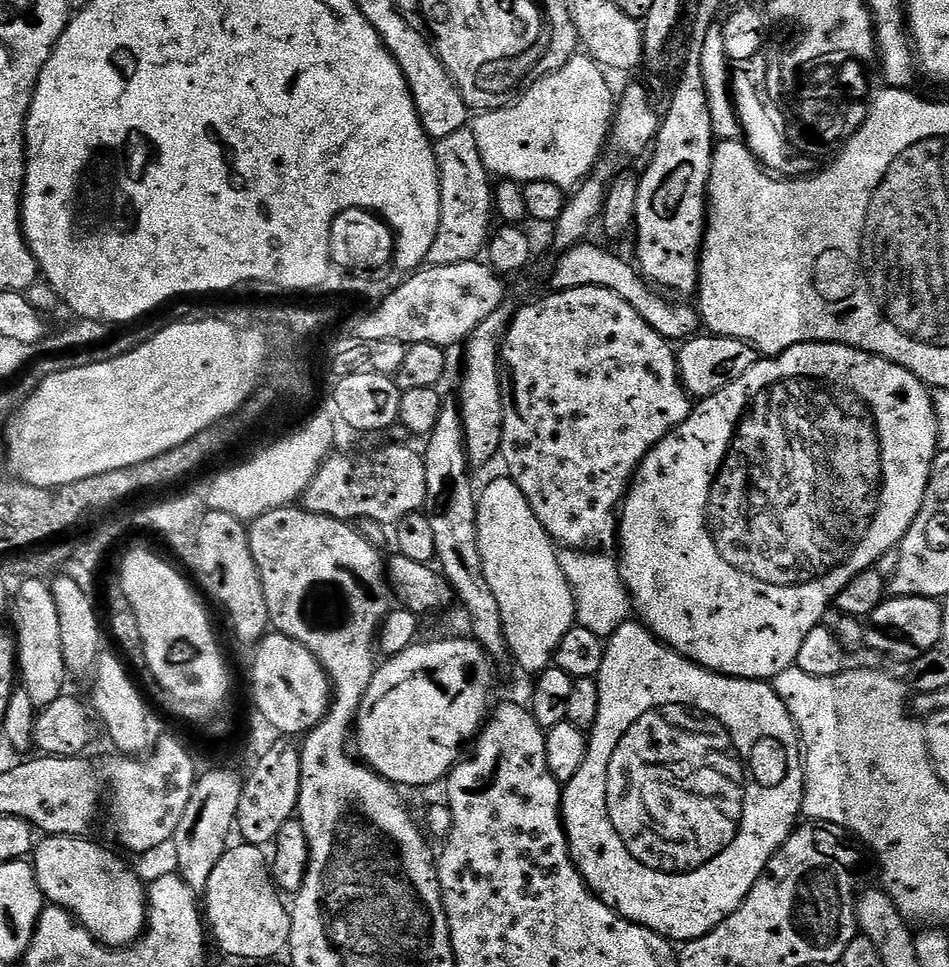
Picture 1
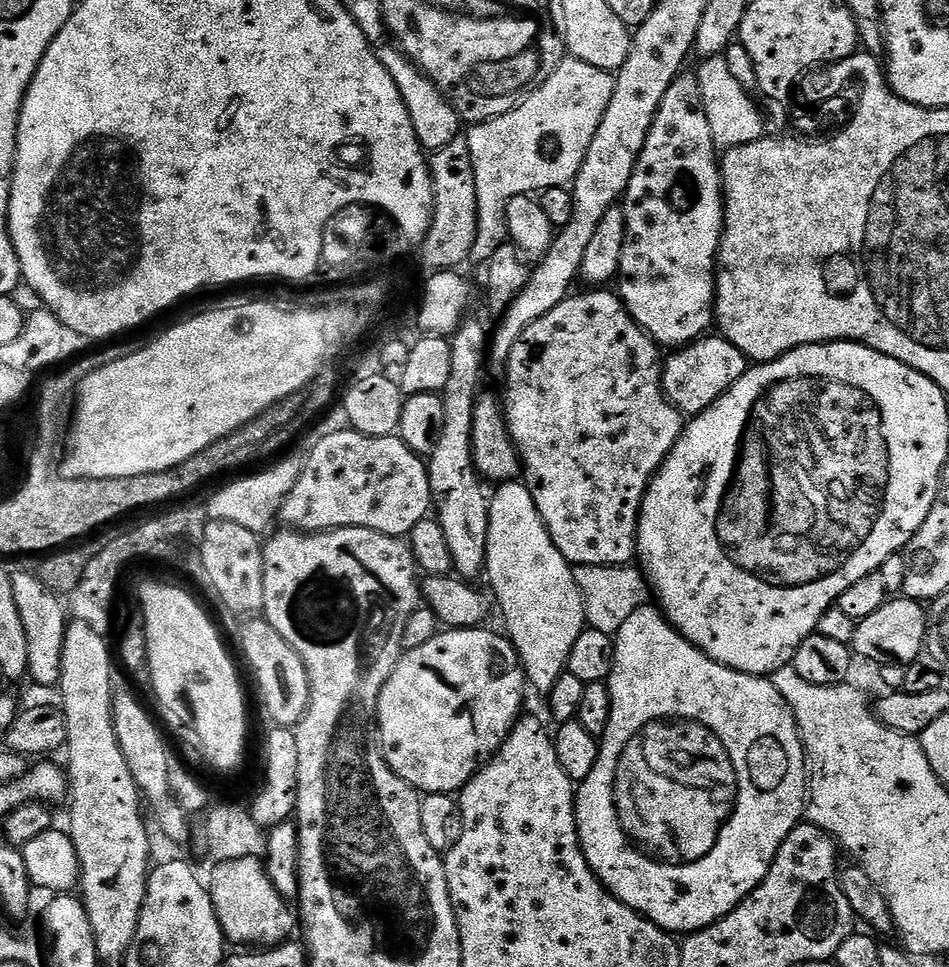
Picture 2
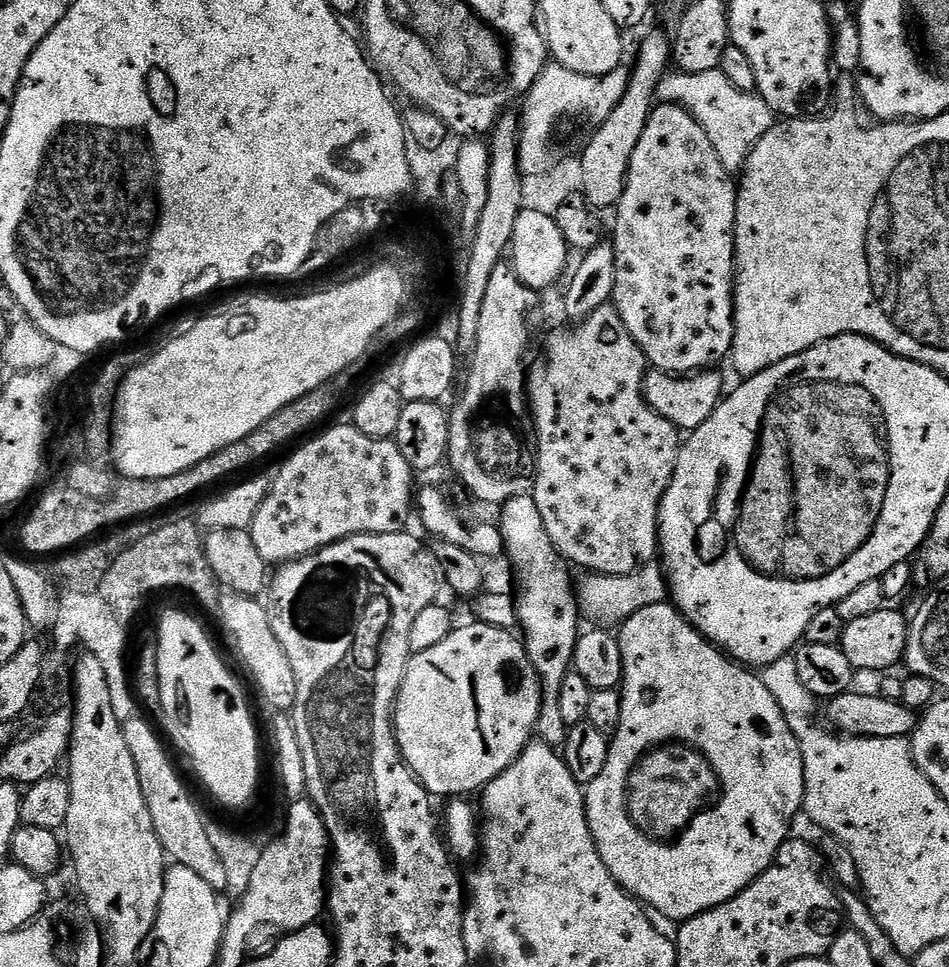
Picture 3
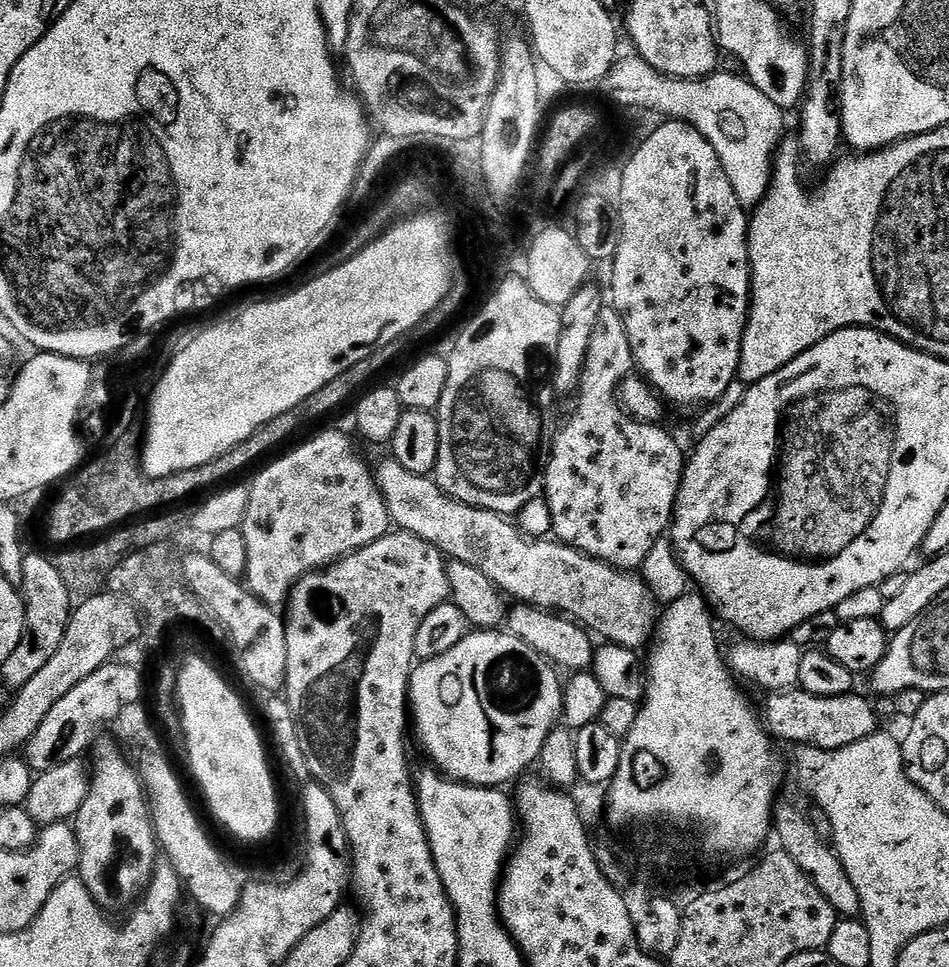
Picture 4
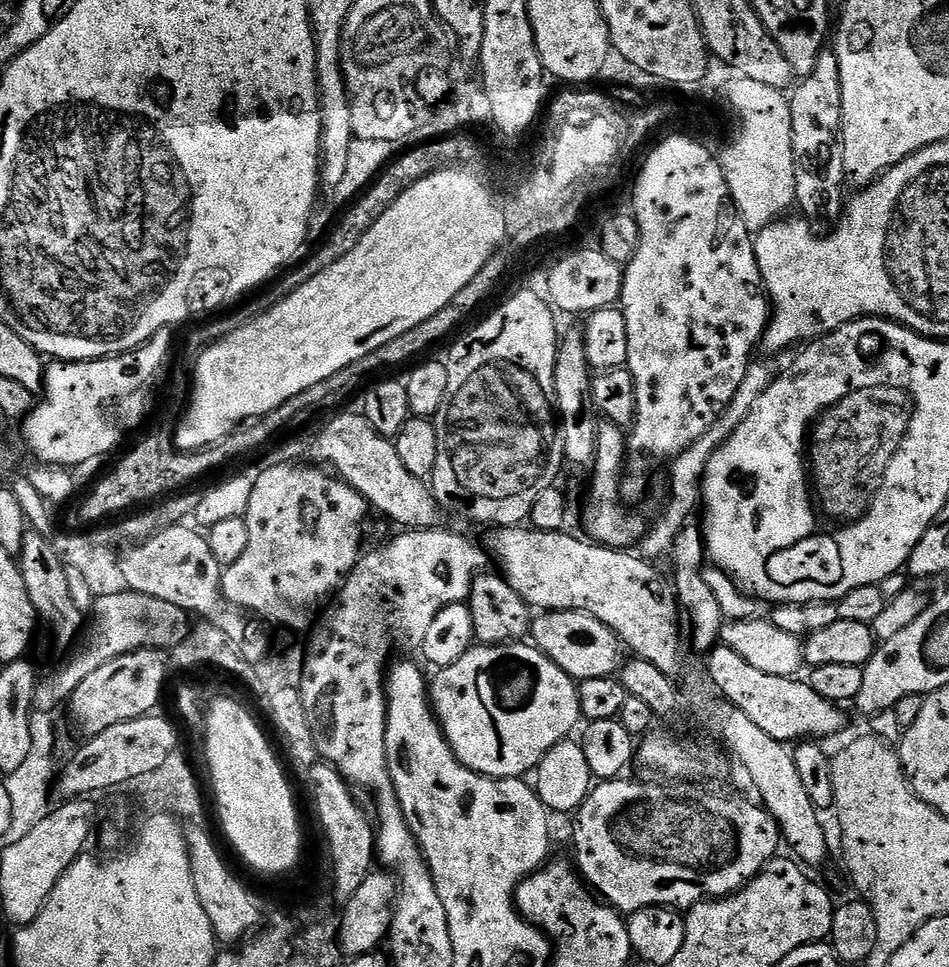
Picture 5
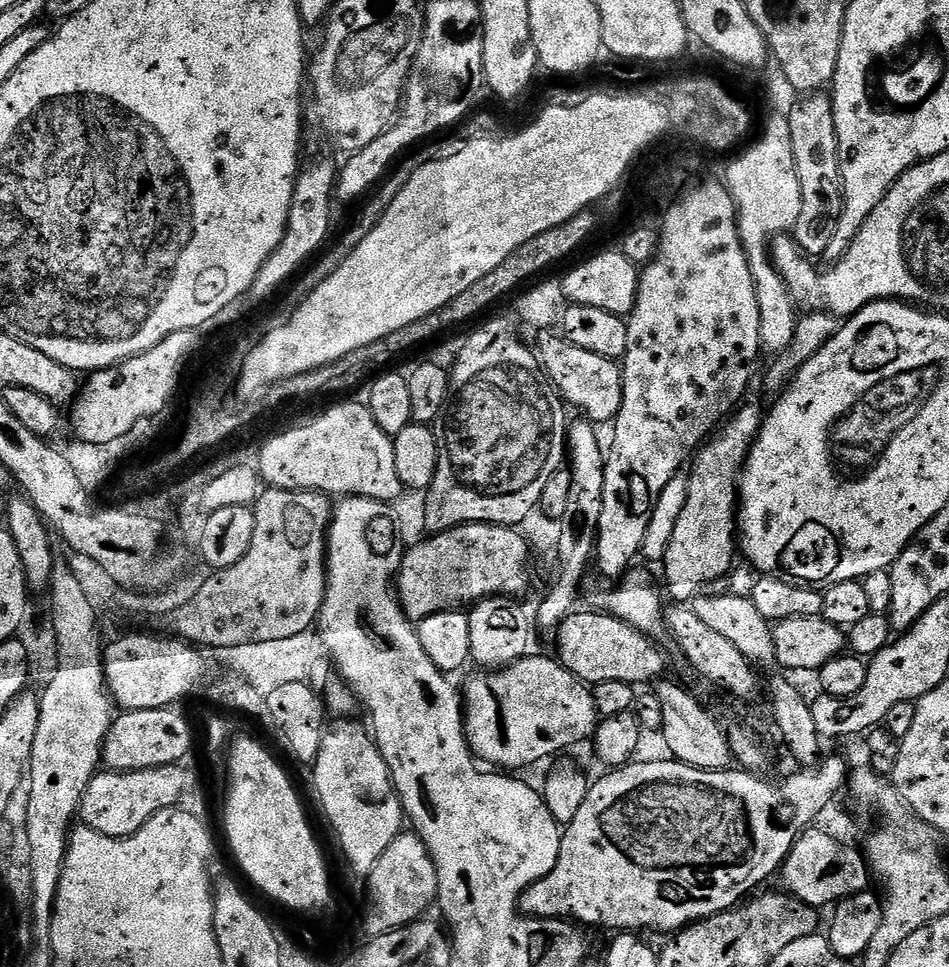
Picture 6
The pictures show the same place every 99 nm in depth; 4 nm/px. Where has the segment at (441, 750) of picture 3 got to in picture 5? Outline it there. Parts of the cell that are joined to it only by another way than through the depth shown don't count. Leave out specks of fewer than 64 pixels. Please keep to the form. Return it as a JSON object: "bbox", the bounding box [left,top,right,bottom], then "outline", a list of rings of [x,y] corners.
{"bbox":[430,642,582,780],"outline":[[[528,642],[473,646],[458,662],[439,669],[435,675],[430,680],[430,699],[440,729],[458,762],[479,776],[493,776],[495,780],[527,777],[555,744],[573,735],[576,723],[582,720],[577,681]]]}

